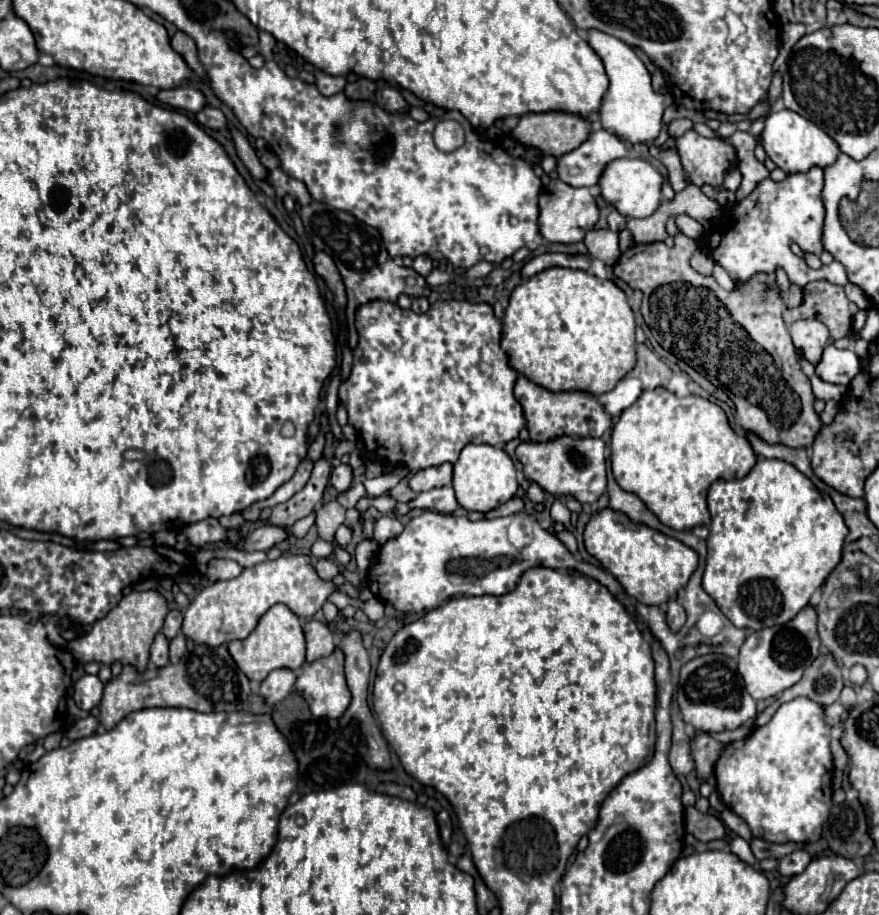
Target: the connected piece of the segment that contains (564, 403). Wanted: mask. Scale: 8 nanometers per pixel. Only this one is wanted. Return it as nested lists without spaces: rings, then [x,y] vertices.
[[[524,375],[516,381],[514,395],[522,405],[526,427],[530,431],[530,441],[544,443],[556,439],[558,435],[574,435],[574,437],[602,437],[606,429],[612,427],[612,417],[600,405],[600,401],[584,391],[566,391],[566,393],[552,393]]]

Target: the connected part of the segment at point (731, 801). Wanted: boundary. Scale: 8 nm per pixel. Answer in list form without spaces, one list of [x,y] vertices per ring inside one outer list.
[[[798,697],[782,703],[772,719],[756,727],[748,737],[726,745],[714,765],[716,789],[726,807],[740,815],[754,837],[762,837],[770,843],[788,841],[818,841],[822,835],[822,825],[830,813],[822,799],[832,799],[832,773],[834,761],[830,753],[830,733],[832,727],[824,721],[824,707],[808,697]]]

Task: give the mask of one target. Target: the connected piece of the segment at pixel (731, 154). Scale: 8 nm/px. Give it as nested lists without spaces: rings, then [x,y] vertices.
[[[694,129],[686,131],[680,139],[668,139],[664,147],[676,147],[682,167],[688,171],[690,181],[698,187],[720,187],[724,175],[736,165],[736,149],[726,139],[706,139]]]

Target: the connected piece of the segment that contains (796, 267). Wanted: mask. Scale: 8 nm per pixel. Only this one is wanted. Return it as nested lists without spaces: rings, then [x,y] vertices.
[[[810,167],[810,171],[788,175],[784,181],[764,179],[756,189],[740,203],[734,203],[724,209],[722,217],[712,225],[706,239],[706,247],[712,253],[712,259],[718,261],[734,281],[746,281],[754,273],[774,273],[776,267],[782,267],[790,281],[804,287],[810,281],[828,281],[834,285],[846,285],[846,269],[842,263],[832,261],[820,269],[810,269],[798,255],[792,253],[790,243],[796,243],[802,251],[822,253],[822,223],[824,223],[824,205],[820,191],[824,185],[822,167]]]

